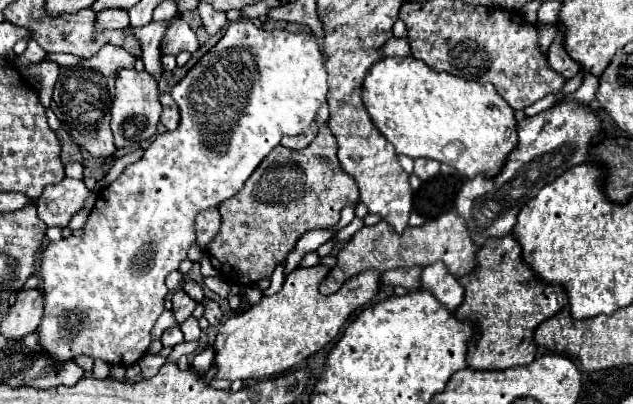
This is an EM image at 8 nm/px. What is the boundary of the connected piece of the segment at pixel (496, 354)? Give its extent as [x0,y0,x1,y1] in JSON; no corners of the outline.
[453,236,567,370]

